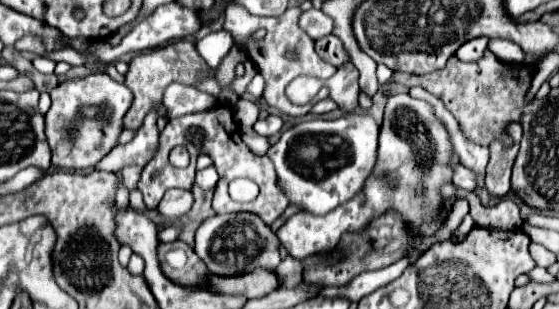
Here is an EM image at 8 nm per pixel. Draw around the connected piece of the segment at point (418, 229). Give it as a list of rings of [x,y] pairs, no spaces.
[[[409,93],[389,97],[379,133],[377,161],[363,189],[327,215],[313,215],[303,211],[289,217],[277,231],[281,245],[291,257],[303,259],[313,253],[333,249],[343,233],[363,233],[367,223],[379,215],[385,215],[387,211],[399,211],[411,235],[405,257],[409,257],[409,263],[415,263],[421,255],[415,245],[425,237],[433,237],[447,219],[447,197],[441,193],[441,187],[453,183],[453,153],[455,151],[443,121],[435,115],[435,109],[427,101],[413,99]]]

